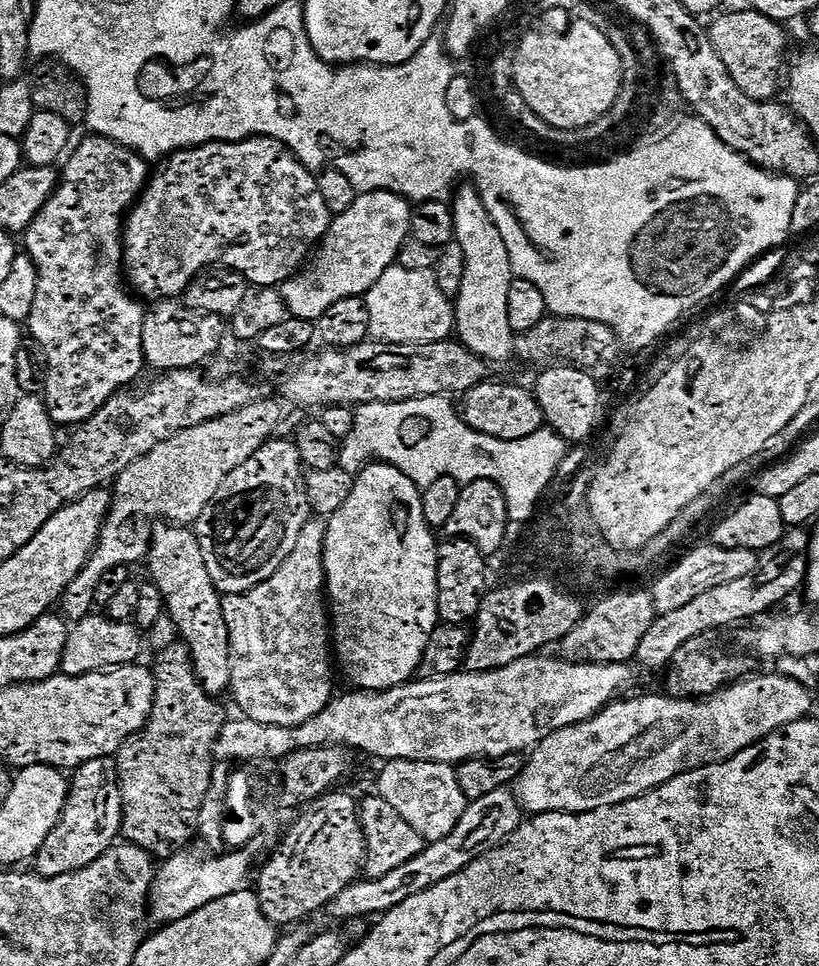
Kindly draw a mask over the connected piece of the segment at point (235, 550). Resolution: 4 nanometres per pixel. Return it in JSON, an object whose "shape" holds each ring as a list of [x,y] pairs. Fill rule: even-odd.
{"shape":[[[291,439],[268,440],[242,466],[230,473],[196,519],[194,531],[214,586],[224,596],[241,596],[266,582],[286,562],[302,526],[310,518],[302,487],[302,465]]]}

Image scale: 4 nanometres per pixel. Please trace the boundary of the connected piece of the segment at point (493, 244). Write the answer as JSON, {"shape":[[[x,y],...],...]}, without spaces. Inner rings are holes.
{"shape":[[[461,183],[455,189],[450,207],[453,216],[454,243],[462,248],[464,259],[460,293],[454,298],[455,335],[475,356],[480,356],[493,365],[500,364],[503,360],[511,361],[514,356],[512,351],[514,333],[510,330],[510,318],[506,318],[506,294],[510,294],[514,273],[510,266],[510,254],[506,250],[506,242],[502,242],[502,234],[498,234],[494,218],[490,218],[480,193],[471,183]]]}

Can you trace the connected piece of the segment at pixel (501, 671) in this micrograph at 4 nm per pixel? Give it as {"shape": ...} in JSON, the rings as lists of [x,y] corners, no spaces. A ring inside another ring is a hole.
{"shape":[[[539,655],[527,656],[518,662],[510,662],[510,666],[502,666],[489,672],[461,670],[446,678],[416,678],[385,692],[348,690],[352,692],[345,696],[337,695],[318,715],[293,728],[254,722],[248,716],[240,714],[235,717],[240,722],[240,756],[258,756],[262,762],[279,762],[299,748],[343,746],[357,753],[369,752],[370,755],[377,756],[380,762],[425,760],[455,766],[461,760],[472,760],[476,756],[501,756],[515,752],[524,754],[541,744],[552,732],[581,724],[583,720],[589,720],[597,712],[607,708],[628,684],[628,664],[589,664],[565,662],[560,658],[540,659]]]}

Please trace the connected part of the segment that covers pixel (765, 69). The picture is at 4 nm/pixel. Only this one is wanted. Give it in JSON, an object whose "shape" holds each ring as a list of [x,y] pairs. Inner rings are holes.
{"shape":[[[751,10],[719,16],[710,24],[710,35],[714,50],[722,62],[726,62],[726,70],[730,70],[730,78],[738,82],[742,94],[763,102],[771,101],[779,88],[781,91],[782,77],[786,72],[784,55],[788,52],[788,36],[784,33],[785,25]]]}

